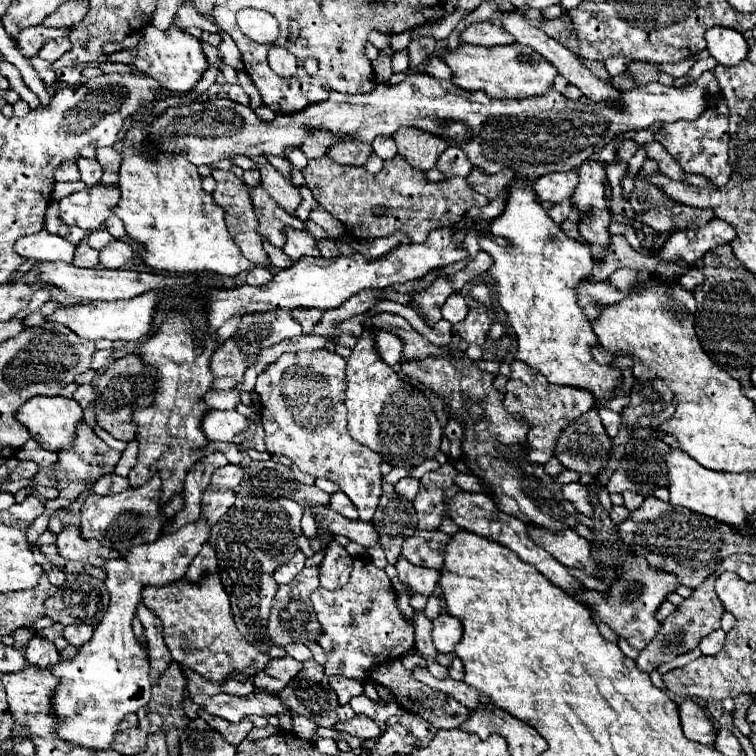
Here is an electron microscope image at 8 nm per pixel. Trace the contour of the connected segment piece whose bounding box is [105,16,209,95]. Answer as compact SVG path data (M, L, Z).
M176 16L173 18L169 29L159 31L157 27L149 25L149 27L143 29L143 35L141 35L137 47L115 51L111 55L105 55L105 59L111 61L111 63L131 65L131 67L139 69L141 73L151 75L155 81L159 81L159 85L163 89L167 89L171 93L179 93L179 95L187 95L189 91L193 91L195 85L203 79L203 73L209 67L207 57L205 57L203 47L201 47L201 41L193 35L183 33L176 26Z

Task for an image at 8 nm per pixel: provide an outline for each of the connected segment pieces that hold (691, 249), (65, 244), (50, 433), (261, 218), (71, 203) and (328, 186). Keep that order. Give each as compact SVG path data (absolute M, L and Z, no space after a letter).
M713 219L703 227L697 229L685 229L675 231L669 241L663 245L659 257L665 261L677 261L685 259L687 263L697 261L705 255L705 251L729 243L735 239L735 229L729 223L723 223L721 219Z
M41 229L39 233L17 239L15 251L19 251L19 255L25 259L71 263L73 255L75 255L75 243Z
M33 397L17 411L17 421L23 423L31 437L49 451L63 451L75 441L75 429L83 421L83 409L69 397Z
M249 187L247 189L249 195L251 195L251 201L253 201L253 209L255 209L255 215L257 215L257 221L259 221L259 235L263 239L267 239L271 245L275 247L283 247L285 243L285 235L283 235L283 227L285 225L291 225L295 229L305 229L305 223L295 219L293 215L289 217L281 207L277 207L273 201L269 201L269 195L267 191L259 189L259 187Z
M95 185L89 191L71 193L59 201L61 221L67 225L77 225L87 232L100 229L112 215L112 208L120 200L119 187Z
M401 155L385 161L377 175L367 173L363 167L337 165L327 157L313 159L303 169L305 185L313 191L313 197L335 215L355 239L389 237L393 233L405 233L413 243L423 243L435 227L455 225L471 207L485 207L489 199L471 191L465 179L451 177L439 183L425 183L421 171L413 169Z

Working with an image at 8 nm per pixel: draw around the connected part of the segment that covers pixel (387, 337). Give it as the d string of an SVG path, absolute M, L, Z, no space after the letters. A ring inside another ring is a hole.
M385 329L375 331L375 347L387 365L395 365L403 359L403 341Z

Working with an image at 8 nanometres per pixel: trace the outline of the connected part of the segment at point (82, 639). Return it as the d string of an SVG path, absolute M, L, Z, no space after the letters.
M67 625L65 631L63 631L63 635L65 635L65 639L71 645L79 647L79 645L83 645L83 643L87 643L91 639L93 627L91 625Z

